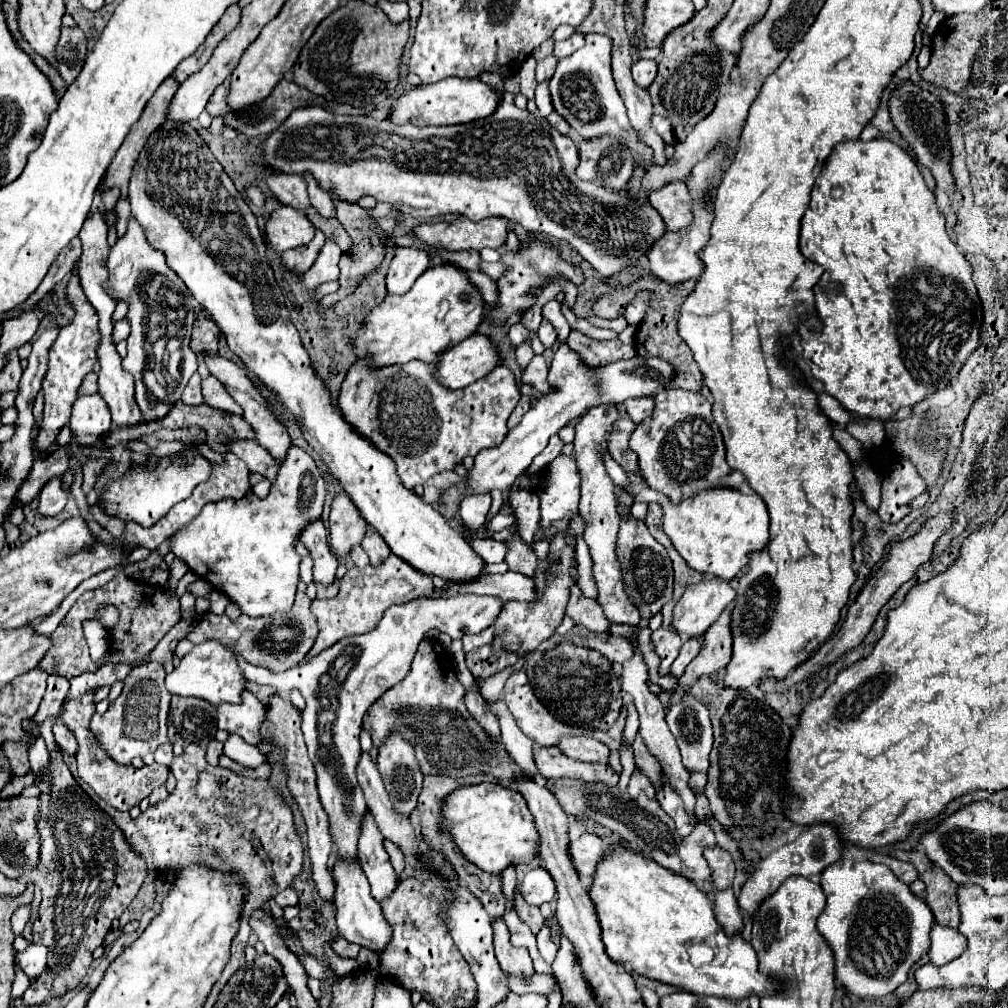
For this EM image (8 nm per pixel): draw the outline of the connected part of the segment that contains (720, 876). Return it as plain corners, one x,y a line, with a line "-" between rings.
717,844
715,846
707,846
703,850
707,862
709,862
709,868
711,868
711,876
713,876
713,882
717,888
727,888
733,884
733,876
735,876
735,864
733,864
733,858
727,850
719,848

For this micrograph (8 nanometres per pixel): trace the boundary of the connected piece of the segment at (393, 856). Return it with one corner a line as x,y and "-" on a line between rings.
384,839
383,844
385,850
390,856
391,864
399,877
400,873
405,867
404,854
401,852
401,849
396,844
393,844
393,842
391,842
390,840

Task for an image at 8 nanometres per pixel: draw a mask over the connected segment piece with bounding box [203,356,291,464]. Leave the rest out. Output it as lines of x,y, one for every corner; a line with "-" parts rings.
203,356
203,358
205,358
205,364
207,364
209,372
225,386
225,390
229,392
229,396
231,396
237,404
241,404
241,408
243,408
243,418
253,426
253,430
255,430
255,434
257,434
257,442
259,442
261,446
265,446
265,448
273,454
273,458
281,464
281,462
285,460
287,448
291,446
291,440
289,440
287,428
285,428
285,426
271,414
271,410
267,408
265,398
259,394
259,390
253,386
253,382
245,376
245,372
243,372
237,364
233,364
231,360
225,360
225,358
221,358
221,356
215,356
215,358

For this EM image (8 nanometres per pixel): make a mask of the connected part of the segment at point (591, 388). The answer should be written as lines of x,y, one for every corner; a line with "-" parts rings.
551,300
543,306
541,310
543,318
549,320
555,330
559,332
561,346
557,348
551,368
549,368
549,392
523,416
523,420
509,430
501,446
495,446
491,450
481,450
475,456
475,466
467,474
467,488
461,494
461,490
447,490
441,500
441,512
447,520
453,522
453,516
459,512
459,502
475,492
491,492
491,490
507,490
511,482
527,468
531,466
533,458
543,452
543,448
549,442
549,436
557,434
563,426
571,424
575,418
583,416
589,408
599,406
599,404
623,404
627,398
645,398
645,396
655,396
659,390
669,388
669,384
675,378
675,366
663,358
645,358
645,356
633,356
629,360
619,360
609,366
599,366
599,368
589,368
581,362
579,354
573,352
565,340
571,332
569,322
561,314
561,304
557,300

